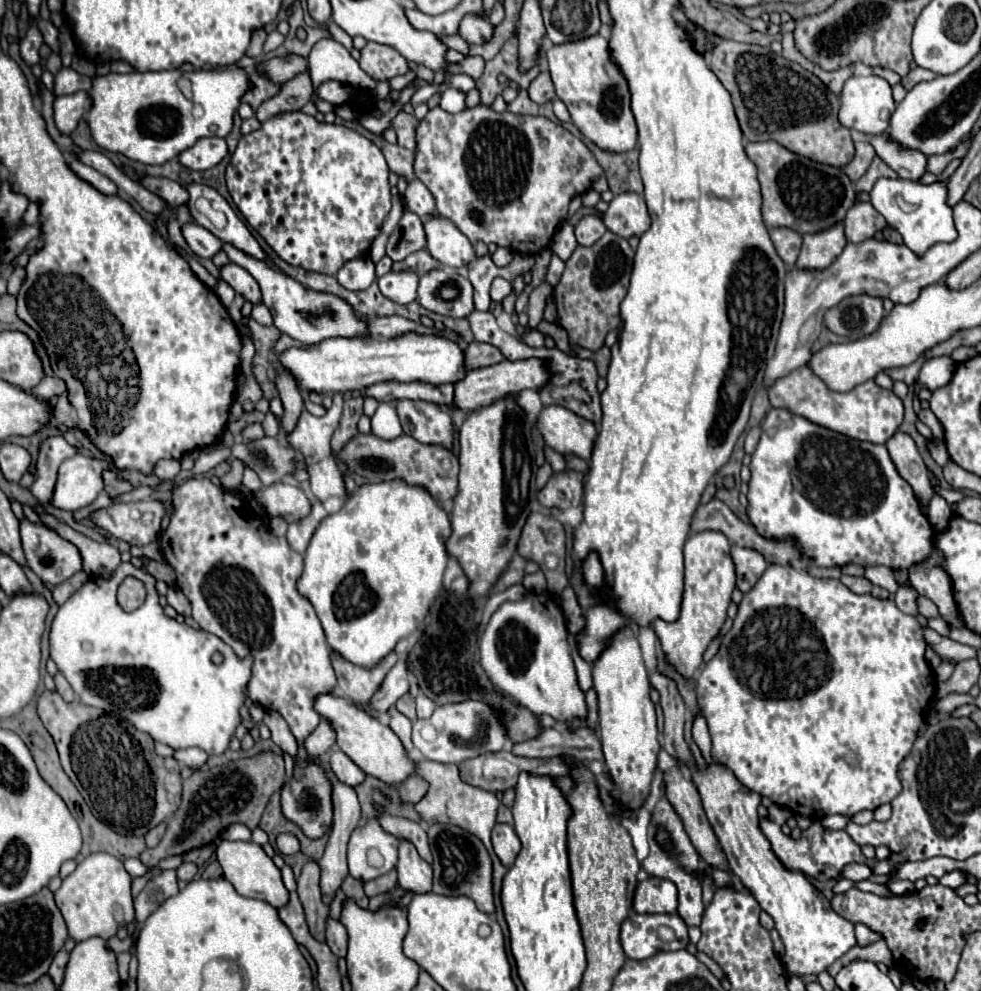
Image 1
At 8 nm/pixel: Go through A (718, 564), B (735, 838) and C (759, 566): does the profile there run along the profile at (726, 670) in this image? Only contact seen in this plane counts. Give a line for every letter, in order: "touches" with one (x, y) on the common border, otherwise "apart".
A: touches (698, 670)
B: touches (721, 763)
C: touches (757, 581)

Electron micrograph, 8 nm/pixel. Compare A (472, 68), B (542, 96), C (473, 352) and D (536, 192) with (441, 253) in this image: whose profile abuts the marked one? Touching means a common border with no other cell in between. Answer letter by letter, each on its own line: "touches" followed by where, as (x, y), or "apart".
A: apart
B: apart
C: apart
D: touches (457, 228)

